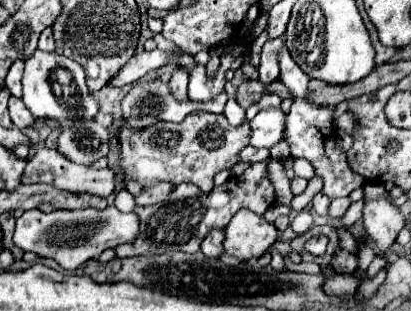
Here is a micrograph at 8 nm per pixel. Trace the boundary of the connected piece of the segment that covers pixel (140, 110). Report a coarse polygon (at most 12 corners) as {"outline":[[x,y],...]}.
{"outline":[[159,79],[137,83],[121,103],[141,129],[183,121],[193,111],[223,113],[227,95],[209,103],[177,101]]}

